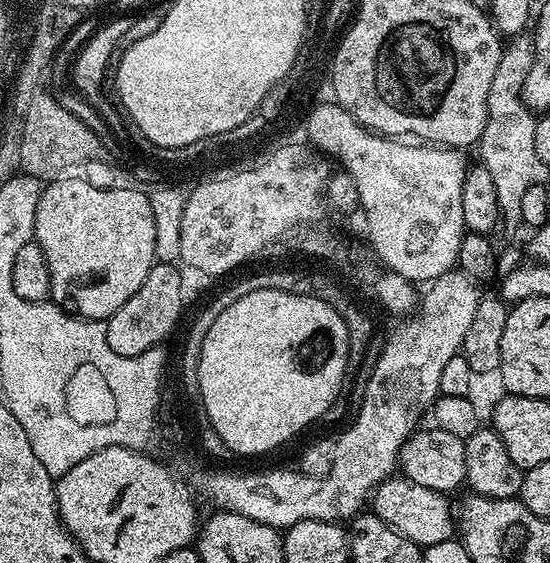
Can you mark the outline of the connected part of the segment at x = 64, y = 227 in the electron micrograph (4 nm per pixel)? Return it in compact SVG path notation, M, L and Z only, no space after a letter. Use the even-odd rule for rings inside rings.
M55 180L41 190L39 206L35 210L35 242L47 258L51 270L52 303L86 320L108 320L147 278L153 268L155 254L155 217L151 215L151 202L140 187L135 190L115 190L91 186L78 180Z

